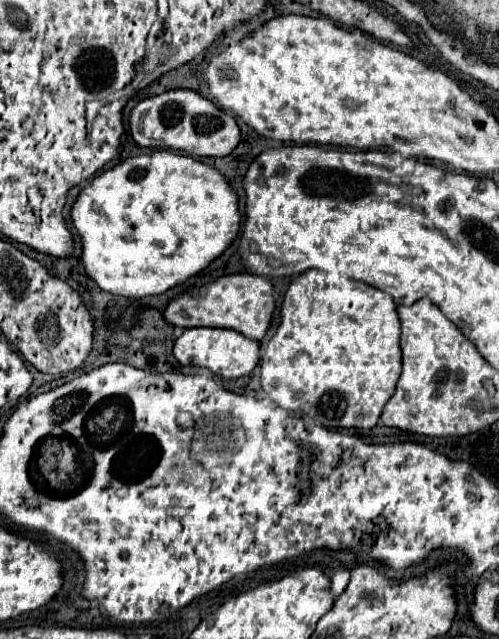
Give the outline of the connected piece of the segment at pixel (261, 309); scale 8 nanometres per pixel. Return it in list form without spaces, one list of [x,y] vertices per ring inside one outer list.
[[[238,273],[238,275],[224,275],[208,285],[192,289],[178,299],[170,301],[164,319],[174,327],[222,327],[240,331],[244,337],[254,341],[262,341],[270,329],[272,313],[276,309],[274,287],[272,281],[266,277],[258,277],[252,273]]]

